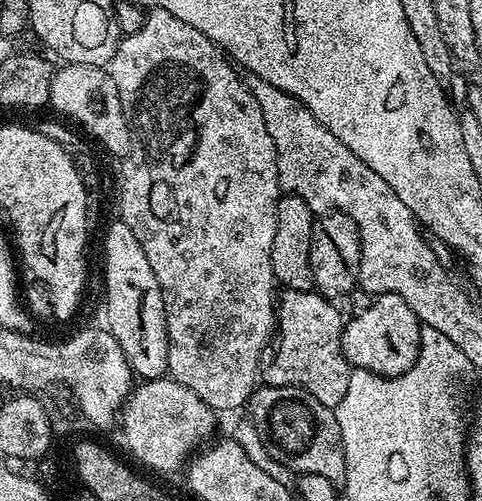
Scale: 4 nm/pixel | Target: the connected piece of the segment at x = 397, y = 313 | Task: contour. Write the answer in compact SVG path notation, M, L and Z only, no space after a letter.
M378 294L365 310L349 317L342 332L342 352L349 366L357 370L369 370L384 378L393 378L410 372L420 351L421 322L414 316L414 308L397 294Z

